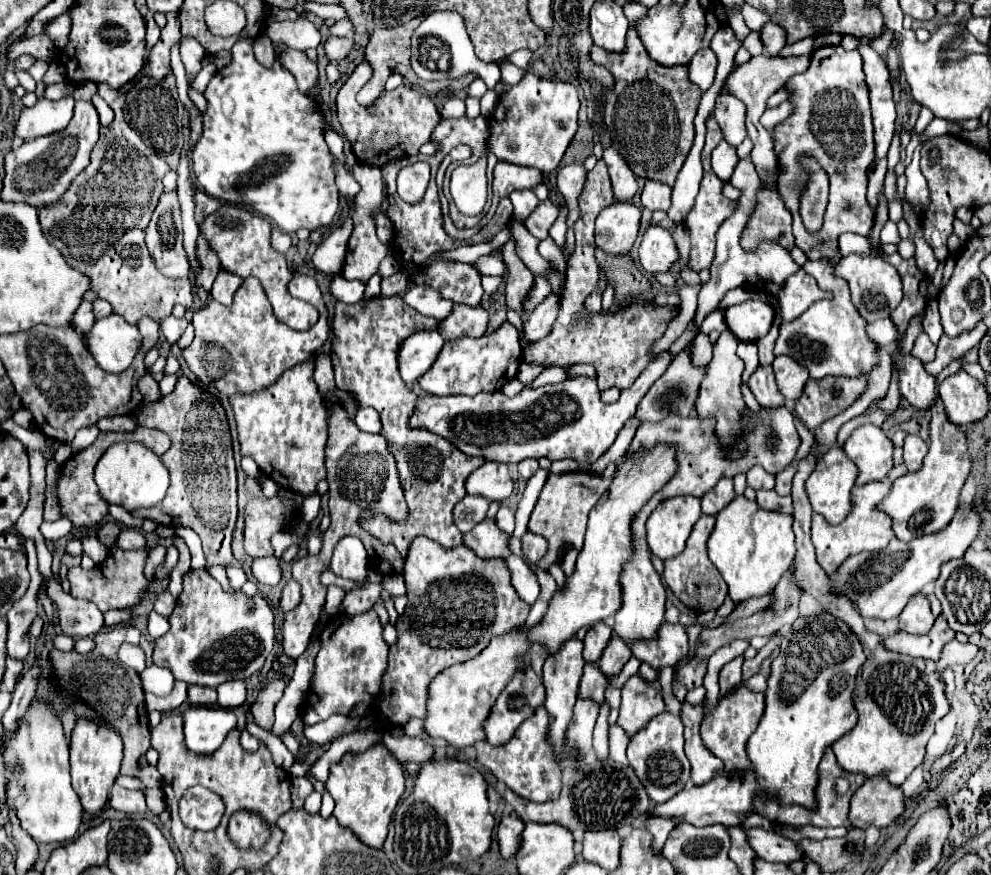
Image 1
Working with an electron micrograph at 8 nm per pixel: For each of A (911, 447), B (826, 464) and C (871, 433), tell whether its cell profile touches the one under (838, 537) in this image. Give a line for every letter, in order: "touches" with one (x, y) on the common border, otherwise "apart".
A: apart
B: touches (844, 517)
C: touches (869, 482)

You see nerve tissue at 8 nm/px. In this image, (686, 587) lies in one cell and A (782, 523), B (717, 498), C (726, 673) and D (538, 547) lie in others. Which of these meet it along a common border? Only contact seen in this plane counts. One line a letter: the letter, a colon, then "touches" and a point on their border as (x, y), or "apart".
A: touches (711, 560)
B: touches (707, 514)
C: apart
D: apart

